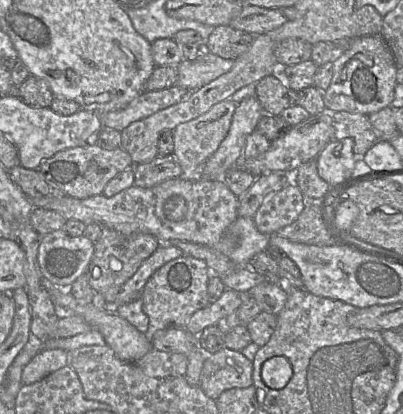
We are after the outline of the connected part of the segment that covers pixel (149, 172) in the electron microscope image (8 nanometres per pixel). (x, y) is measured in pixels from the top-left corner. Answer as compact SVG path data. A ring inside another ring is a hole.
M173 154L157 156L150 162L133 166L134 185L151 188L166 180L181 177L181 166Z

